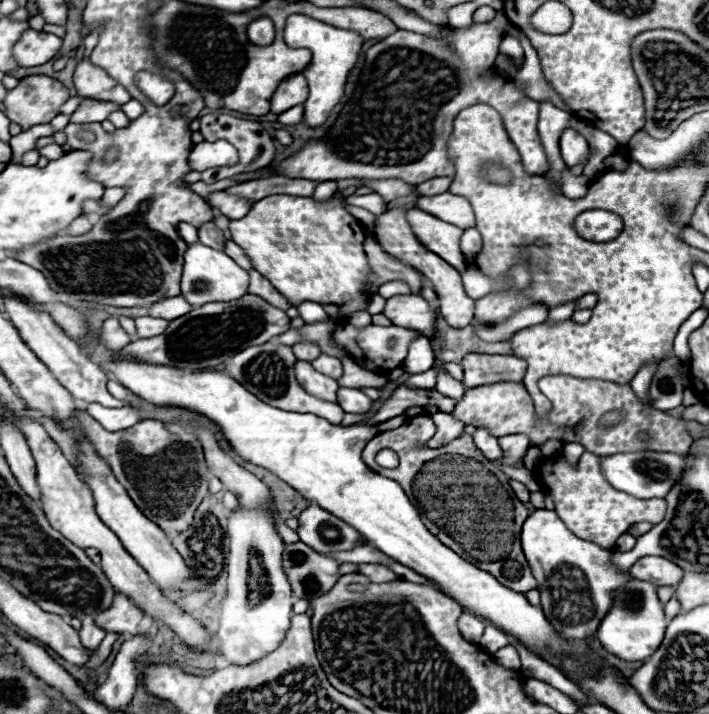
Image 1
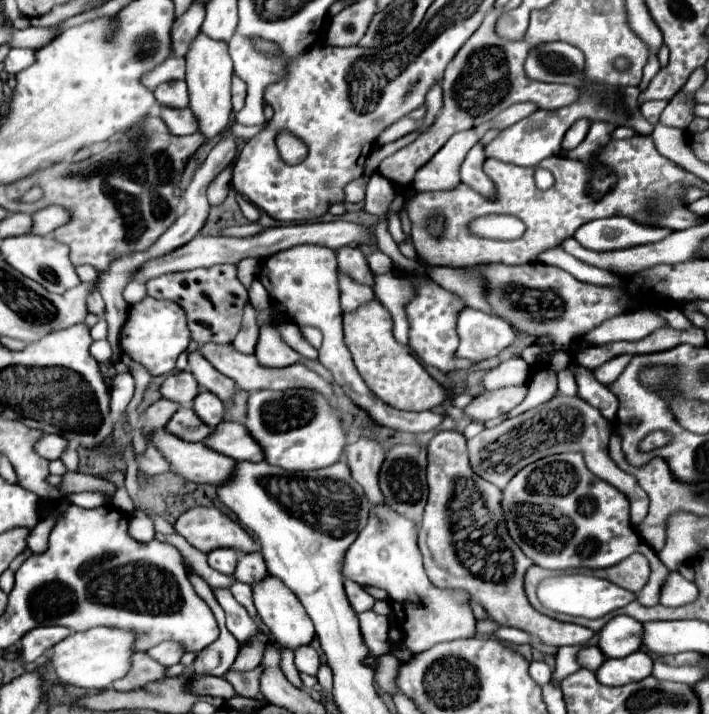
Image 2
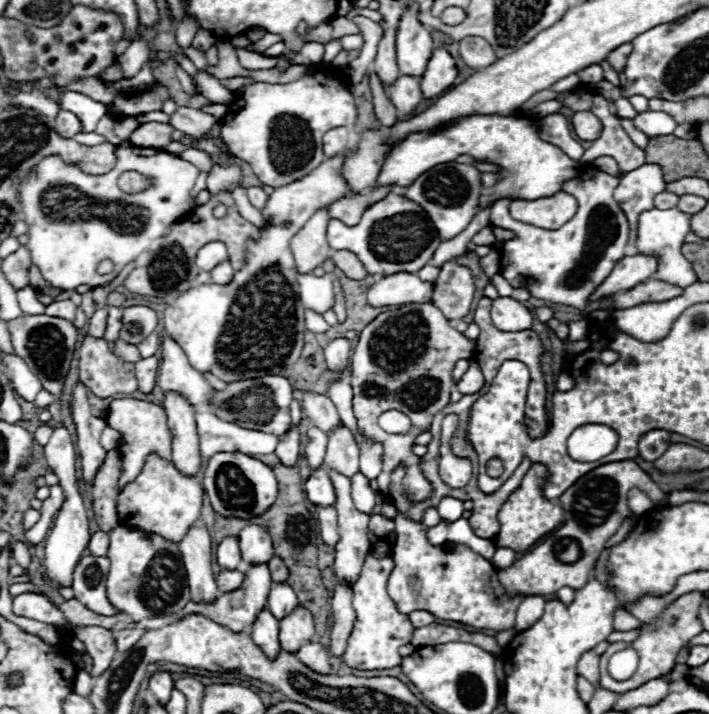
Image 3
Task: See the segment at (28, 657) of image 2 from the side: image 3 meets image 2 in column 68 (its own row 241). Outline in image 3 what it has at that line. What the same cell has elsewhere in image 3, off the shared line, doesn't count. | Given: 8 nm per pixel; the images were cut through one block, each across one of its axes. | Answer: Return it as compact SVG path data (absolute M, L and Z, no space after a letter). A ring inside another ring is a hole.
M642 164L638 170L632 170L620 178L618 188L614 190L614 200L622 206L630 222L630 244L636 242L636 226L642 210L652 208L652 200L658 192L664 190L664 178L658 164Z

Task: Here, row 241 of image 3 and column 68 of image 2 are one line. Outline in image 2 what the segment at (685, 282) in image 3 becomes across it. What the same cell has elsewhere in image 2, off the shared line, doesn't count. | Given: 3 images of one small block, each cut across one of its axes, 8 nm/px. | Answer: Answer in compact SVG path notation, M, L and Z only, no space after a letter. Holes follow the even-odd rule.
M90 628L86 632L76 632L58 642L52 648L50 662L60 682L84 688L84 690L104 690L114 680L122 678L130 668L132 656L132 634L128 630L114 630L114 628Z

